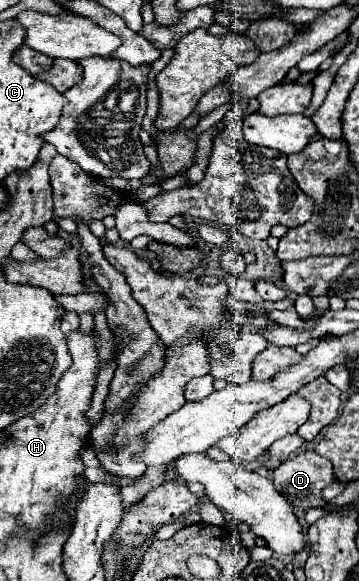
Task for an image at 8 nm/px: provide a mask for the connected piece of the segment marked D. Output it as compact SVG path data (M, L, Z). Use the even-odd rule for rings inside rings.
M306 451L286 459L274 471L272 481L276 491L284 495L294 509L308 511L324 503L320 491L334 481L332 463L316 451Z

